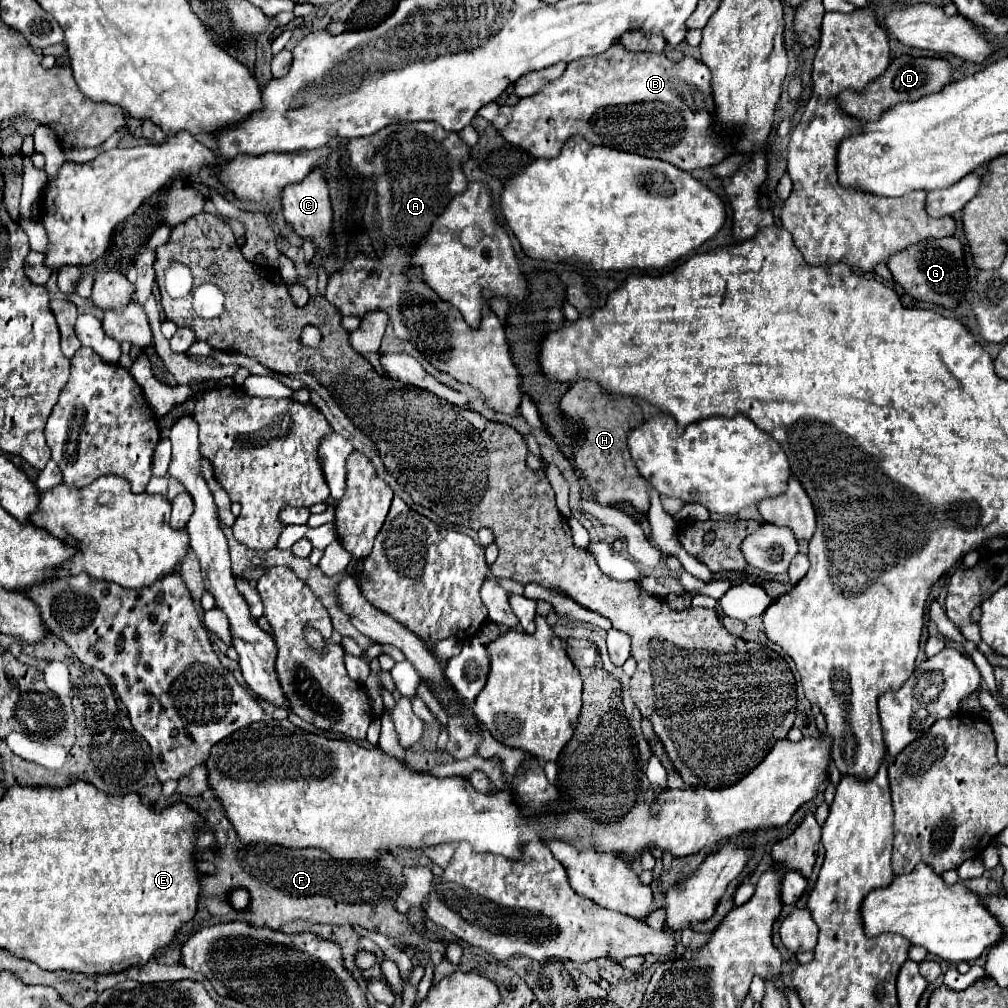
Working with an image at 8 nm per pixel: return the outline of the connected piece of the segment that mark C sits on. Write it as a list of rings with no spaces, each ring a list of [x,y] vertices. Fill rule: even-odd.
[[[311,169],[311,173],[293,185],[287,185],[281,193],[281,205],[283,205],[283,215],[287,219],[287,223],[291,223],[295,227],[295,233],[305,237],[305,239],[315,239],[317,243],[317,253],[321,255],[329,255],[333,249],[331,243],[331,203],[329,203],[329,191],[327,191],[327,183],[321,175],[321,169]]]

